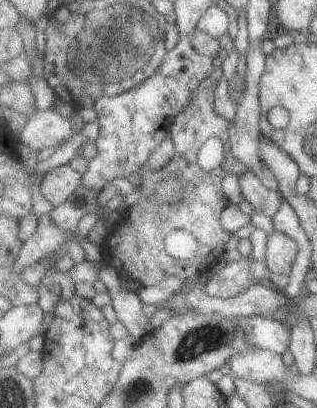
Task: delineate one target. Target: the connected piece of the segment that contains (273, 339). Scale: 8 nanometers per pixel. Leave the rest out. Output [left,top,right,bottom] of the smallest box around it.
[240,316,292,355]

